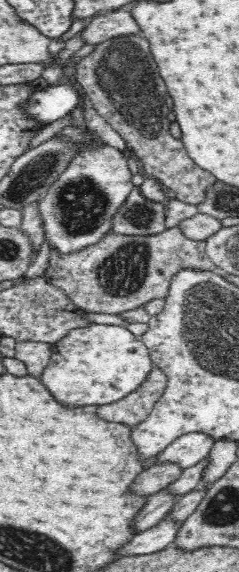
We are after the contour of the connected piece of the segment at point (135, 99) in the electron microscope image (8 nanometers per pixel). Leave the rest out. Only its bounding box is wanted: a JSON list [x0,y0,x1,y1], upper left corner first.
[75,34,216,205]

